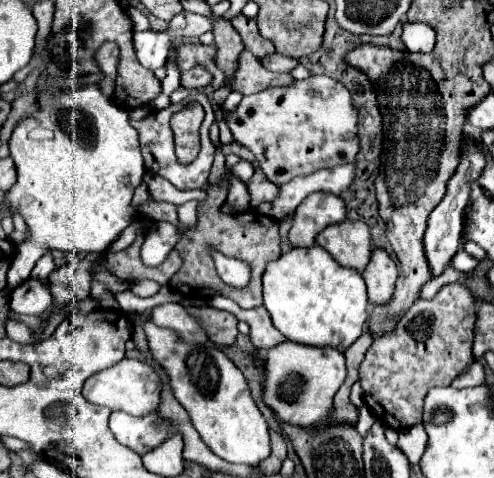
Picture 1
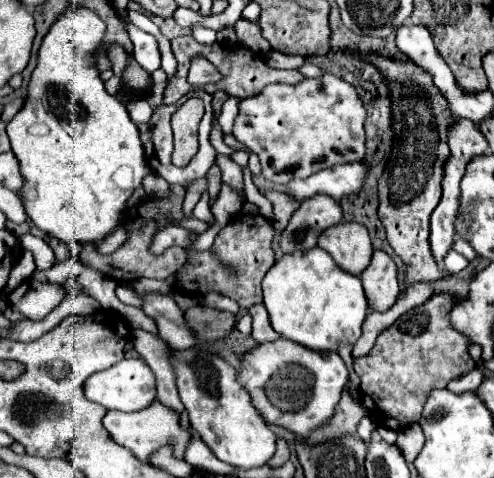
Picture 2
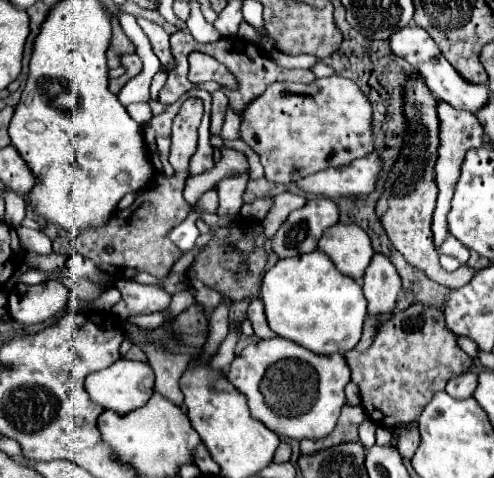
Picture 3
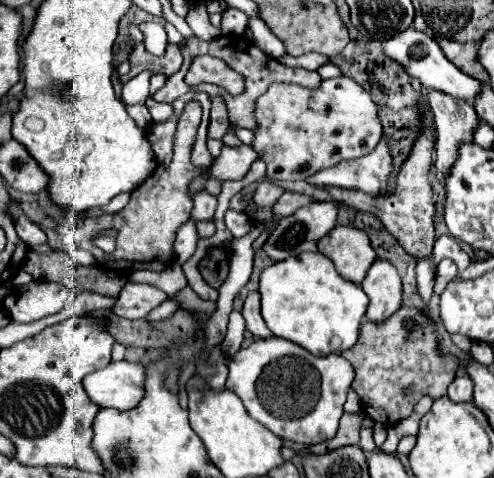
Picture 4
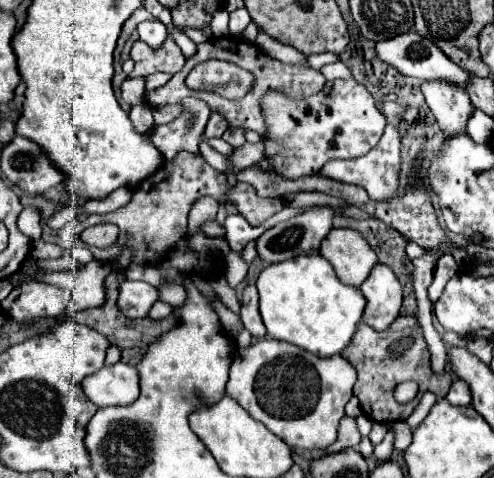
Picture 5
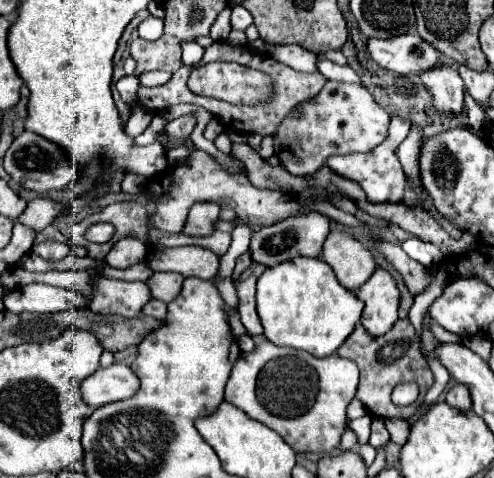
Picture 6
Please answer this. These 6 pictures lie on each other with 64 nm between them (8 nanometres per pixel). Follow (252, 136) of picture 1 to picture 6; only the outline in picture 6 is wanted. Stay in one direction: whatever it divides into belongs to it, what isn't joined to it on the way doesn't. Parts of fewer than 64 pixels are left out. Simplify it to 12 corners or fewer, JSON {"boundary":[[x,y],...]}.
{"boundary":[[326,82],[276,130],[276,156],[310,176],[332,154],[386,140],[360,84]]}

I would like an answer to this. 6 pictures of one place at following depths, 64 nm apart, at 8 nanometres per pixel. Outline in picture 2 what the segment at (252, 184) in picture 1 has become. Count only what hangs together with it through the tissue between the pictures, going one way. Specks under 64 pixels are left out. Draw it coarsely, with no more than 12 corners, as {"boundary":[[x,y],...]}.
{"boundary":[[264,192],[274,206],[272,226],[284,230],[300,206],[282,192]]}

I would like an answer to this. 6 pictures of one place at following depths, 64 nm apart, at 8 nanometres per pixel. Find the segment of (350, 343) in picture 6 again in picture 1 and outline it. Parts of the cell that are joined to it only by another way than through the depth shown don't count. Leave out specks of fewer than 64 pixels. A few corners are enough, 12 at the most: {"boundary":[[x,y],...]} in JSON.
{"boundary":[[462,284],[414,302],[374,338],[364,402],[394,430],[474,362]]}

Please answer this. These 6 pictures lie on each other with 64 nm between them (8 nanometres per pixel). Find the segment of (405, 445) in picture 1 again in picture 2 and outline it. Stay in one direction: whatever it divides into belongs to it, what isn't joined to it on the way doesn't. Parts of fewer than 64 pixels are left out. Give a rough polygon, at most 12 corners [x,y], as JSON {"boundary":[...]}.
{"boundary":[[420,424],[398,432],[396,446],[406,462],[414,462],[424,446]]}

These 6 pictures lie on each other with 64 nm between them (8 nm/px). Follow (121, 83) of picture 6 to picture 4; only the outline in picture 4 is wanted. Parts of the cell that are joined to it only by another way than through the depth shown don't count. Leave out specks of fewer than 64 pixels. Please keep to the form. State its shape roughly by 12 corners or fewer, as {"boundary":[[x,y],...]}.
{"boundary":[[150,72],[128,80],[122,88],[124,104],[144,104]]}

